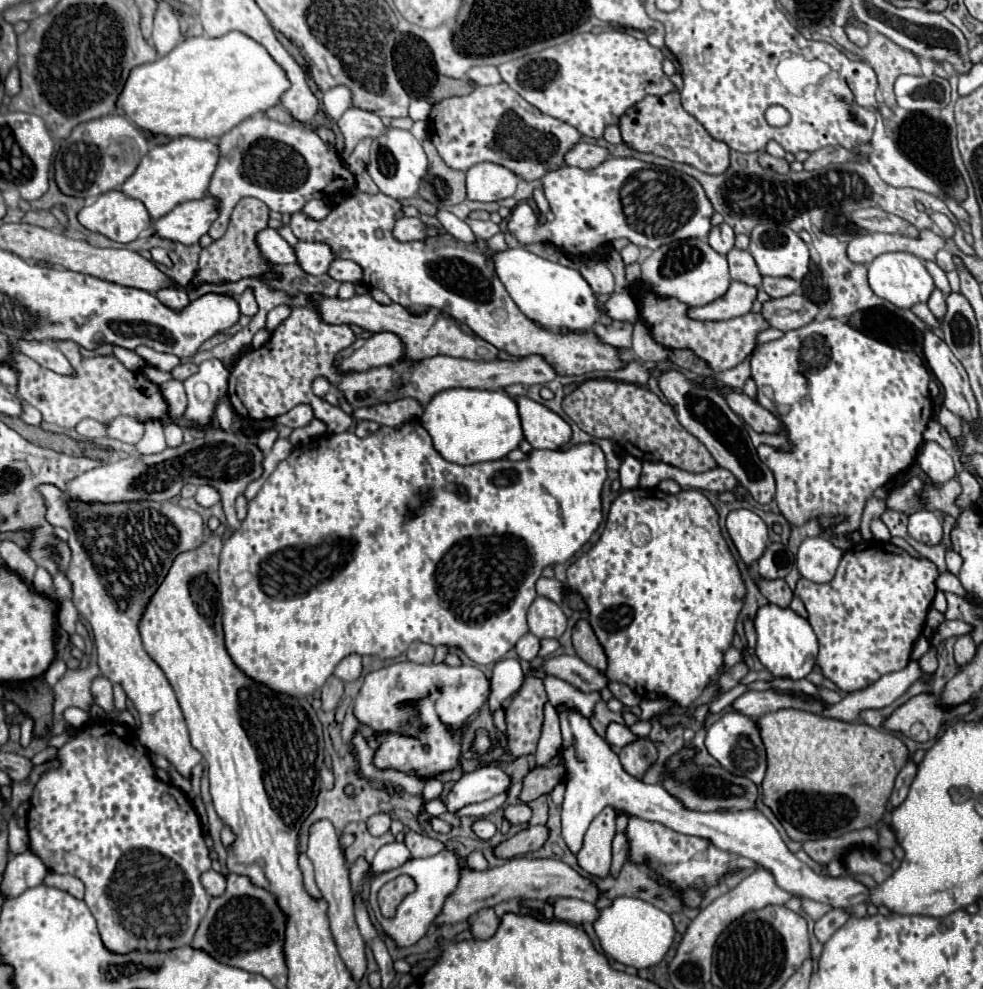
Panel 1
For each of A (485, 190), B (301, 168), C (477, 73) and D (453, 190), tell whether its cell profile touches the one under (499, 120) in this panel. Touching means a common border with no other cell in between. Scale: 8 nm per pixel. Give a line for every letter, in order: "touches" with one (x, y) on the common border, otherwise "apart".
A: touches (496, 163)
B: apart
C: touches (489, 84)
D: touches (442, 158)

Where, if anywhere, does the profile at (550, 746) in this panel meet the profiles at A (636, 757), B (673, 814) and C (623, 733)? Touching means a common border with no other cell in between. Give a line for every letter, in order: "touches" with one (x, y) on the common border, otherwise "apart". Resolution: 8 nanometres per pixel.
A: apart
B: touches (560, 729)
C: apart

